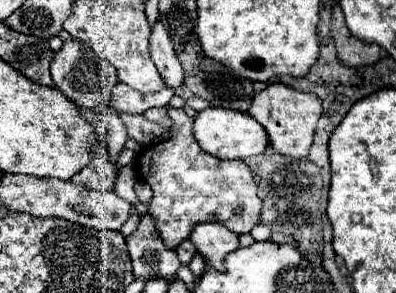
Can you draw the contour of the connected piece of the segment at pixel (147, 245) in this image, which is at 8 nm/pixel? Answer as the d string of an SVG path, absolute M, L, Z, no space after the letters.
M143 215L143 219L139 221L137 231L127 239L127 247L129 247L129 255L133 261L133 275L135 277L153 277L153 275L171 275L175 273L175 269L169 269L169 263L179 263L177 253L169 251L163 241L159 241L159 233L155 233L155 223L151 221L149 215Z

